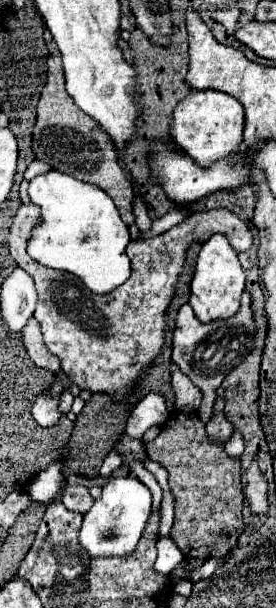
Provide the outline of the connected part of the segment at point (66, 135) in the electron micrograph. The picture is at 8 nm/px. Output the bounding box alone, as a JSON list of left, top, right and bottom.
[33,54,133,224]

